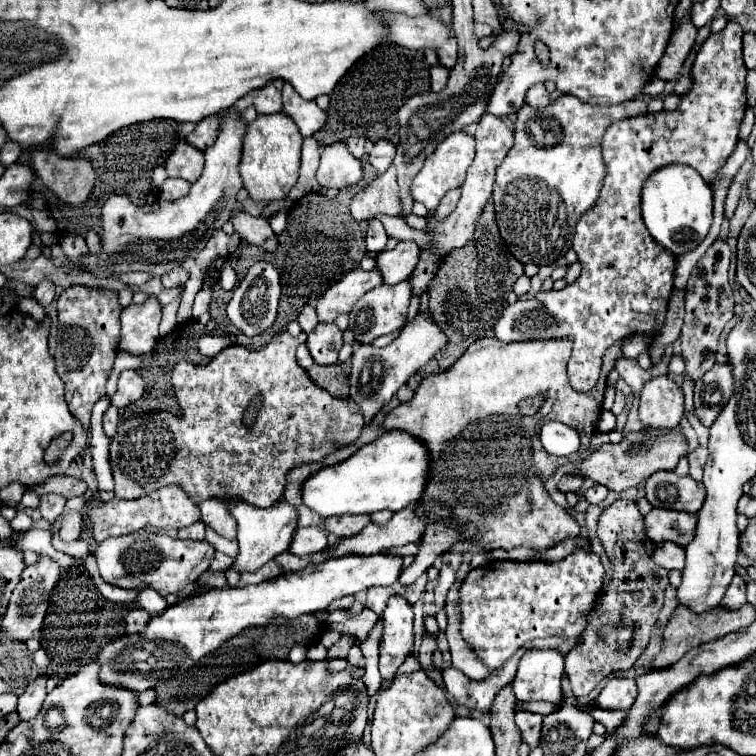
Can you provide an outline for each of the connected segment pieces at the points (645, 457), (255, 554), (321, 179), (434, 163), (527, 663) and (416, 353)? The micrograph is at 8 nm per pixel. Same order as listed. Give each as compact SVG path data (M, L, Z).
M635 432L635 434L627 434L623 436L623 440L619 444L603 444L599 450L595 450L593 454L589 454L587 458L583 458L575 470L577 476L583 478L591 478L597 484L607 486L613 492L623 492L631 486L641 484L643 480L647 480L651 474L659 472L659 470L675 470L675 466L679 464L679 460L689 452L687 446L687 438L683 434L677 432Z
M241 500L229 502L229 510L237 520L237 542L239 542L239 556L233 562L233 570L237 572L253 572L273 560L275 556L283 554L291 546L291 538L297 530L297 508L285 500L275 502L269 508L255 508Z
M335 142L321 150L321 164L317 168L319 186L345 188L357 184L361 174L361 162L349 154L345 142Z
M463 130L459 132L453 132L449 134L435 150L433 154L425 160L423 168L417 172L413 184L411 184L411 196L415 202L421 202L429 208L429 212L433 214L437 204L441 202L441 198L453 190L453 188L459 188L463 184L463 178L465 178L465 172L469 168L469 164L473 162L473 156L475 156L475 140L473 136L465 134Z
M529 650L519 662L513 680L513 692L519 702L545 700L561 702L561 674L565 670L563 656L557 650Z
M429 314L415 316L413 322L409 322L401 336L393 340L385 348L375 346L353 346L353 370L349 378L349 398L359 404L365 424L393 398L393 394L421 368L425 366L439 350L443 350L447 344L447 336L439 330L439 326L429 318Z

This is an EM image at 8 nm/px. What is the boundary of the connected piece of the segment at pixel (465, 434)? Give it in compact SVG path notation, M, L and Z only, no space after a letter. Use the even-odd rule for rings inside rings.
M481 338L473 342L449 370L425 378L411 402L389 412L385 428L405 430L421 438L431 450L433 466L425 498L437 498L447 504L453 512L447 524L475 522L479 526L475 538L487 548L503 548L511 560L533 560L533 554L565 538L575 538L581 532L577 520L557 506L543 488L543 480L547 480L557 466L571 462L571 458L545 452L539 430L547 420L559 420L575 428L581 436L577 456L583 456L601 414L607 375L621 356L622 345L623 341L618 341L606 350L597 386L581 394L571 388L567 378L571 338L515 344ZM539 394L547 394L541 410L535 416L521 416L519 400Z

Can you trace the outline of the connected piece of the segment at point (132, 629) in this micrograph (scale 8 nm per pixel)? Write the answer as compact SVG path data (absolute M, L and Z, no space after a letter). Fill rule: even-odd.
M141 608L139 610L131 610L127 614L127 618L125 618L125 630L127 630L127 634L141 632L145 628L145 624L147 624L147 618L151 618L147 610L141 610Z

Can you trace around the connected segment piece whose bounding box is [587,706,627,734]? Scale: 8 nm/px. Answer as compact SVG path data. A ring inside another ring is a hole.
M599 706L589 708L587 712L593 714L595 722L601 722L607 732L605 734L615 734L615 730L619 730L617 726L623 726L623 718L627 718L627 712L611 712L611 710L601 710Z

